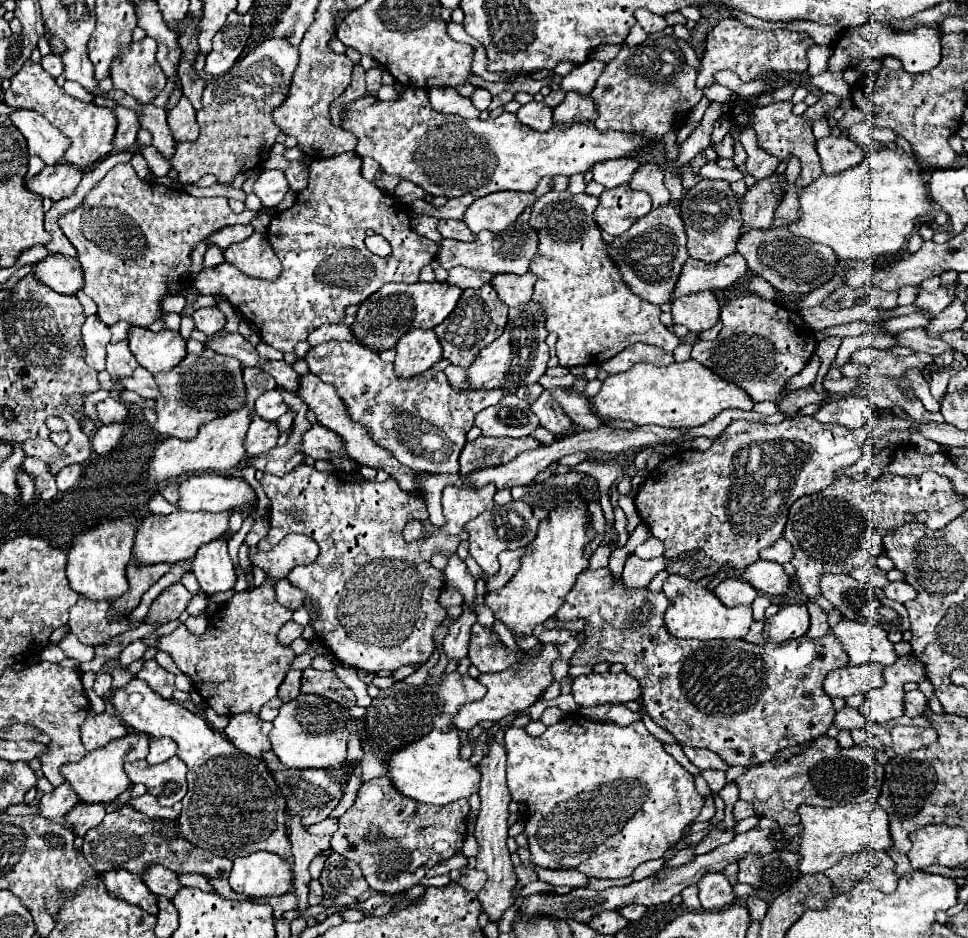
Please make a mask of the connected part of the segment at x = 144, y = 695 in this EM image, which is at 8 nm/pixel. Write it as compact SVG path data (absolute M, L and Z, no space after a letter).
M137 677L115 691L113 705L133 729L149 737L167 735L177 743L177 757L187 765L189 783L177 821L181 835L189 843L231 861L255 851L271 851L285 861L293 857L285 827L285 797L261 759L235 749L235 745L221 731L211 729L201 715L185 709L177 701L159 697Z

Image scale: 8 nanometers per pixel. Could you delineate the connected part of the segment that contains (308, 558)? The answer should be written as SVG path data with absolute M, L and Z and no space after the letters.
M287 535L271 553L257 553L251 563L259 565L273 579L287 577L297 565L309 565L317 559L319 545L307 535Z

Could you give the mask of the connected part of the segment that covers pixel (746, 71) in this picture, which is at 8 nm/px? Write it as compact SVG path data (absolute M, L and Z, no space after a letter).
M721 19L705 39L705 53L701 57L699 73L697 73L697 89L705 91L715 83L715 73L721 69L729 69L739 75L741 81L749 83L765 75L785 75L785 73L803 73L807 71L807 51L815 45L809 33L797 33L789 29L775 31L757 31L745 27L737 19Z

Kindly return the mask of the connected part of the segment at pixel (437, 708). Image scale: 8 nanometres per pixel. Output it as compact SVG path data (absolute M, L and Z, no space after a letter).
M451 673L445 677L441 685L407 685L407 683L395 683L389 689L383 689L373 703L369 705L369 711L365 715L365 727L367 727L367 741L363 745L363 781L369 781L373 777L387 775L387 769L383 765L383 759L387 753L391 753L397 747L403 747L425 733L431 731L431 727L441 729L447 733L451 729L451 717L459 711L459 707L479 701L485 695L485 687L479 685L477 679L469 675Z

